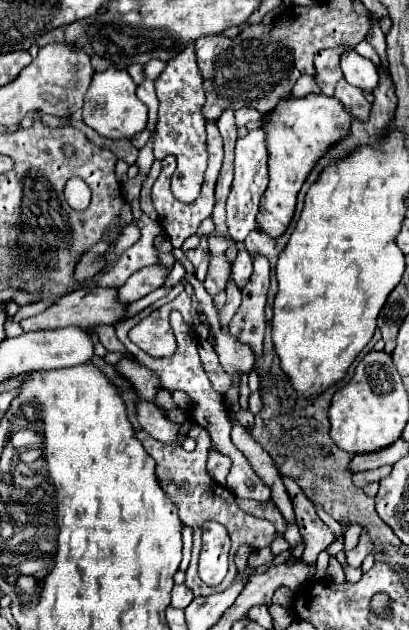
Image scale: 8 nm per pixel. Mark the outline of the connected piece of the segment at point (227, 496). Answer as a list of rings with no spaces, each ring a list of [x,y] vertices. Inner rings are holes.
[[[193,425],[191,427],[191,437],[197,441],[197,447],[195,451],[187,453],[183,447],[177,447],[177,445],[165,445],[161,441],[155,441],[149,433],[143,433],[139,431],[139,441],[143,443],[143,447],[147,449],[147,453],[157,461],[157,479],[163,487],[163,491],[175,501],[177,509],[179,509],[179,517],[183,525],[189,525],[193,529],[193,557],[191,557],[189,563],[189,569],[187,569],[187,577],[185,577],[185,585],[193,591],[195,597],[209,597],[213,593],[221,593],[223,589],[231,587],[235,577],[237,577],[237,567],[233,563],[239,547],[247,545],[249,549],[253,551],[259,551],[263,547],[271,547],[277,531],[275,527],[271,525],[271,521],[267,519],[261,519],[261,517],[251,517],[251,513],[245,513],[243,509],[239,509],[237,501],[235,501],[235,495],[227,489],[227,487],[221,487],[213,481],[213,477],[209,475],[207,471],[207,455],[209,455],[209,447],[211,447],[211,437],[209,433],[199,427],[199,425]],[[205,521],[219,521],[231,540],[231,548],[229,551],[229,570],[223,579],[223,583],[211,587],[211,585],[205,585],[201,581],[198,574],[198,561],[199,553],[201,553],[201,535],[203,535],[203,523]]]

